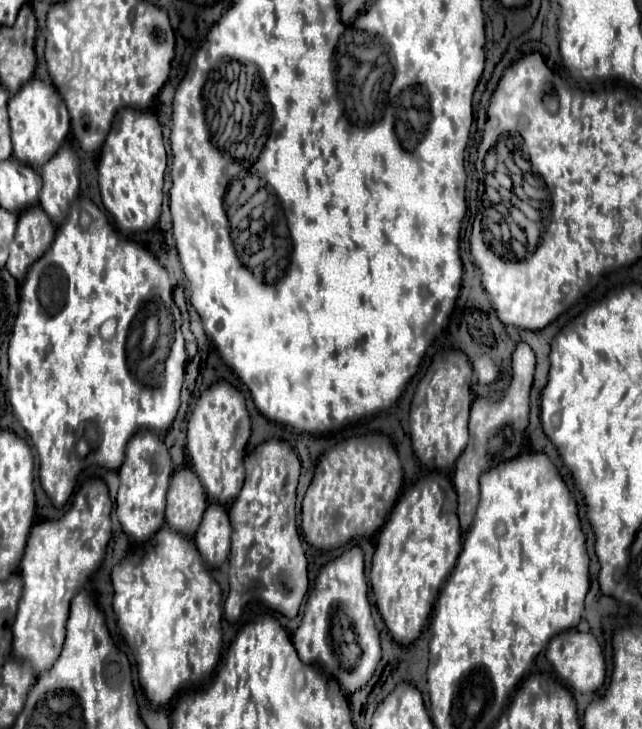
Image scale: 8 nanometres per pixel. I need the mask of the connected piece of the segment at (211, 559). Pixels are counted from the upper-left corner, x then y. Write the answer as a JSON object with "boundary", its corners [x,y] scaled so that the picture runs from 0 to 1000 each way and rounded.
{"boundary":[[[329,686],[310,727],[301,735],[310,760],[326,776],[344,776],[354,768],[360,752],[360,733],[361,723],[354,697]]]}

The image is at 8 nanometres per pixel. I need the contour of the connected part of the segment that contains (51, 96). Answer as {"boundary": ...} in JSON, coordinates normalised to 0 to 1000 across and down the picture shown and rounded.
{"boundary":[[[55,104],[17,132],[14,162],[17,162],[20,214],[55,230],[64,230],[92,206],[92,200],[98,198],[98,192],[111,178],[111,165],[98,132],[83,115],[58,110]]]}

